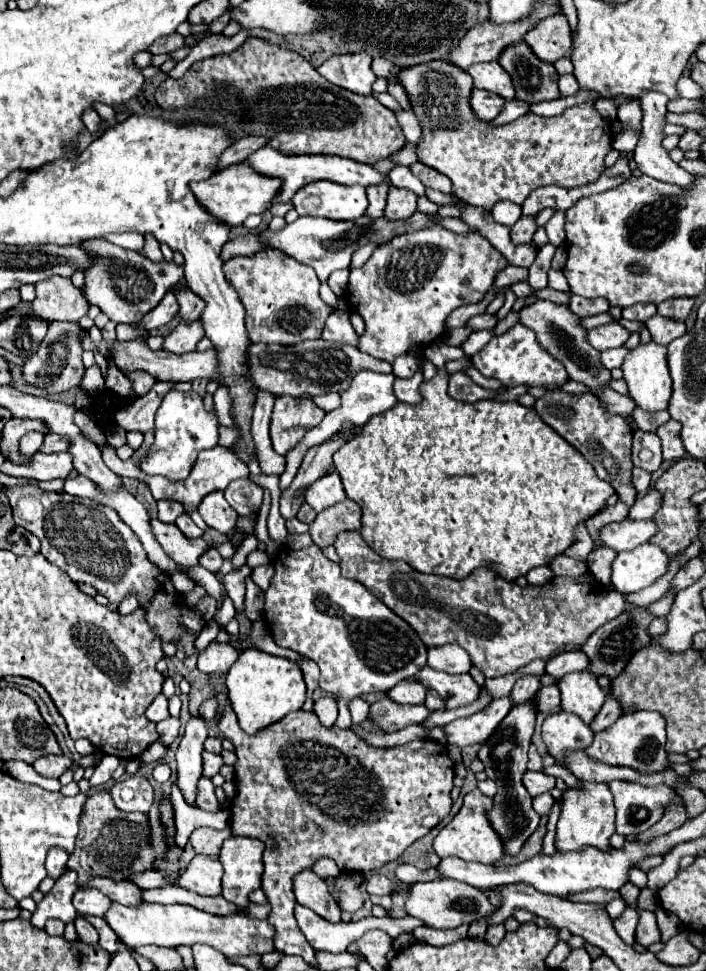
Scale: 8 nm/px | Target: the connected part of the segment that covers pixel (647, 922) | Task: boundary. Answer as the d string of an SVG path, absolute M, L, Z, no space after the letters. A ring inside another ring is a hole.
M640 911L640 921L636 927L636 941L644 947L660 941L660 929L656 923L656 915L652 911Z

